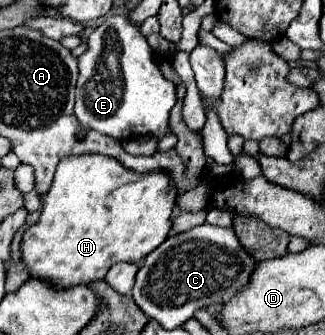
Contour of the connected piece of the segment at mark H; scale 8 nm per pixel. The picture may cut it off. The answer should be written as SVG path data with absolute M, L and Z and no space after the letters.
M83 153L81 157L65 157L59 161L53 185L43 197L43 211L35 225L31 225L21 243L21 257L29 267L31 275L51 281L55 285L71 287L79 283L91 283L105 277L113 263L127 261L139 263L147 253L157 249L171 231L171 213L177 203L177 187L165 171L149 171L138 174L101 153Z

